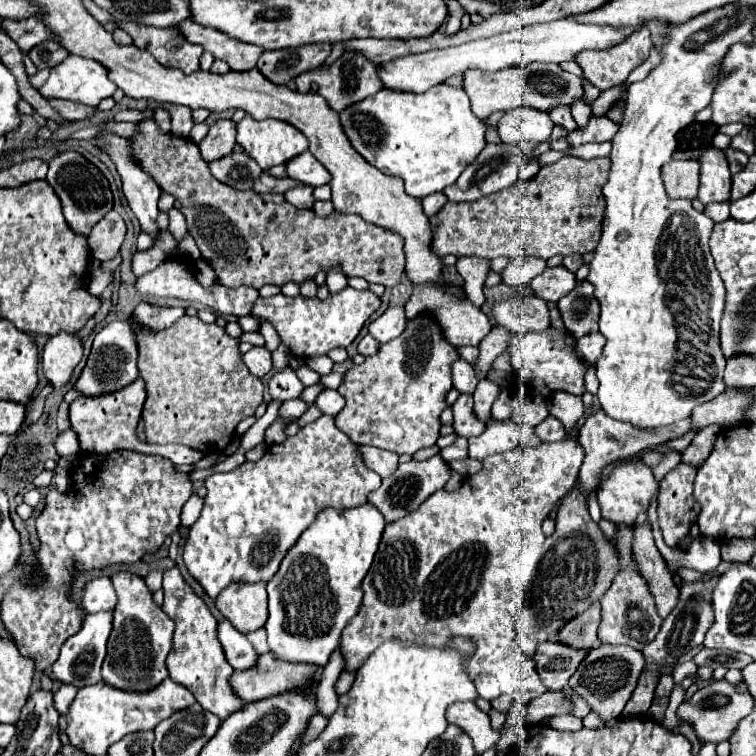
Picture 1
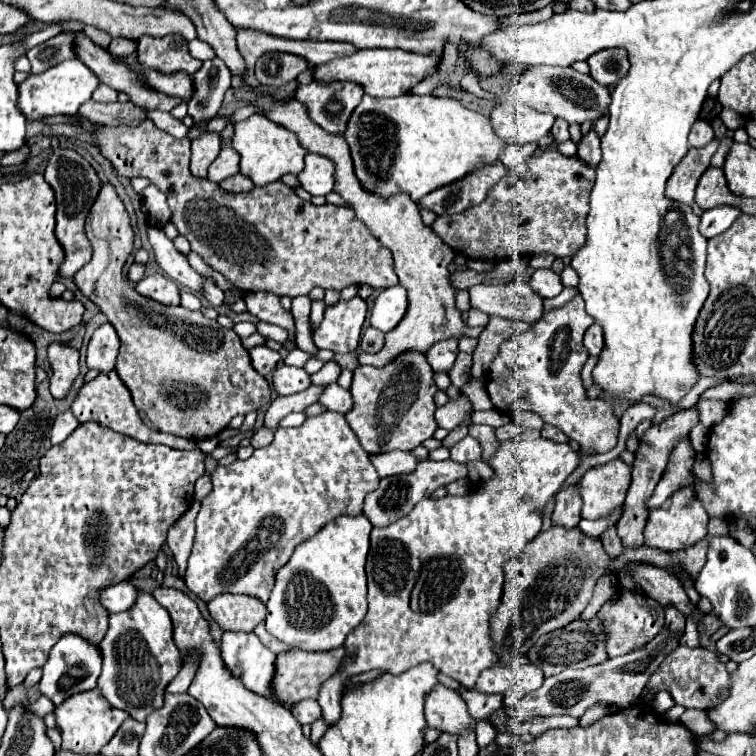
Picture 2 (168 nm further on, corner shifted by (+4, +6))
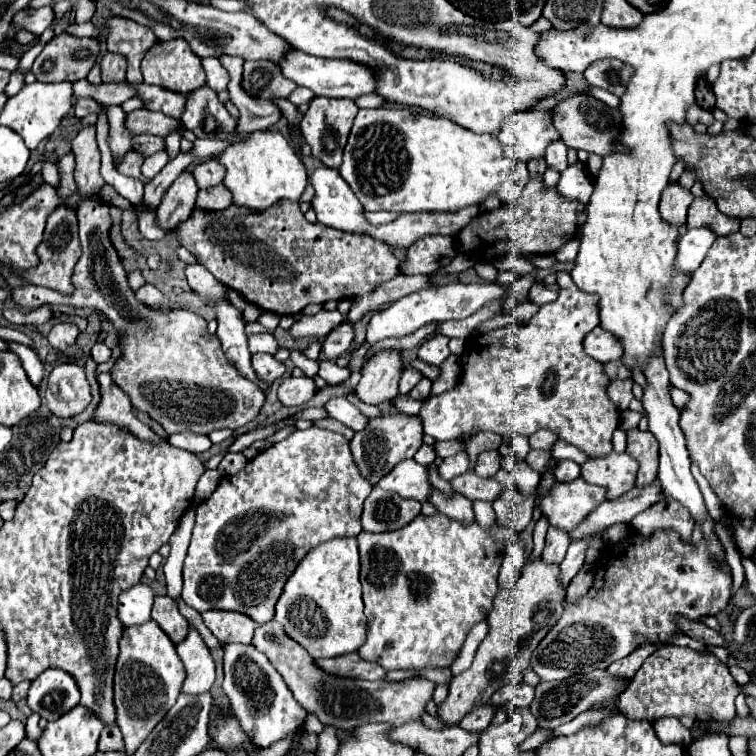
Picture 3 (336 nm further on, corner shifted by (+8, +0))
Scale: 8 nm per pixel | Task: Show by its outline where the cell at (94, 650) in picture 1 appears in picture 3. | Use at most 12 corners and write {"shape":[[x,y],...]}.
{"shape":[[48,669],[26,699],[34,713],[56,721],[78,705],[74,677]]}

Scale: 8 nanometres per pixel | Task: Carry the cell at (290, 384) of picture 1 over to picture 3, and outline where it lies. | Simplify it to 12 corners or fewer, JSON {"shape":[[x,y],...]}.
{"shape":[[288,377],[278,389],[282,405],[298,407],[318,391],[308,377]]}

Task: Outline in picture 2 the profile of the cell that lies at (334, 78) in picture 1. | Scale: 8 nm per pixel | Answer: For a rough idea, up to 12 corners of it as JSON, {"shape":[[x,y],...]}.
{"shape":[[312,81],[294,97],[314,123],[344,133],[360,83]]}

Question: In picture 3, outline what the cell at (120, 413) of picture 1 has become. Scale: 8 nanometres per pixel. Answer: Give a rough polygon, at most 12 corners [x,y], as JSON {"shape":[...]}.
{"shape":[[100,373],[94,421],[116,423],[146,441],[162,441],[134,417],[130,397]]}

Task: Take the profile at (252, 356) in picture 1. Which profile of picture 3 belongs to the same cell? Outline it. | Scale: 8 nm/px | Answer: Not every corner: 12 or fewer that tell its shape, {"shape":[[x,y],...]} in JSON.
{"shape":[[268,353],[252,357],[258,377],[276,381],[286,373],[286,365]]}

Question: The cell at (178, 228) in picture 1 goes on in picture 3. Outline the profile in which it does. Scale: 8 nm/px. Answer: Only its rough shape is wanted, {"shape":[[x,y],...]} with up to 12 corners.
{"shape":[[188,265],[190,289],[228,301],[226,287],[204,265]]}

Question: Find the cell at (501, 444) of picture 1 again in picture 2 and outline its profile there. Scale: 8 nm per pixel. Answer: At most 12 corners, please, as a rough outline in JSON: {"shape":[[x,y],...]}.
{"shape":[[466,435],[450,449],[450,459],[468,463],[482,459],[478,439]]}

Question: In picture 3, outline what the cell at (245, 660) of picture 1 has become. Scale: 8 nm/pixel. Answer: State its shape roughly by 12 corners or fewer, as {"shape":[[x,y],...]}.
{"shape":[[224,645],[224,693],[250,743],[304,729],[268,657]]}

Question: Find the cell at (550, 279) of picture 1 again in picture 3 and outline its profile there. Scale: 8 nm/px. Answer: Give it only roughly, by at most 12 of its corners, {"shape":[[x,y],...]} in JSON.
{"shape":[[534,283],[528,295],[536,305],[552,303],[556,291]]}

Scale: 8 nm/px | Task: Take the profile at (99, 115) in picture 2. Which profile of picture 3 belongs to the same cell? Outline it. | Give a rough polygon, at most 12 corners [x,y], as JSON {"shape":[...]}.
{"shape":[[148,109],[128,113],[134,135],[168,137],[184,129],[180,119]]}

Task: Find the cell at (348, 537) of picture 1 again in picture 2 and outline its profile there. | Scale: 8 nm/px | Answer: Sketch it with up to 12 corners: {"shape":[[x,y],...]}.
{"shape":[[340,515],[276,571],[266,629],[332,651],[366,615],[372,523]]}

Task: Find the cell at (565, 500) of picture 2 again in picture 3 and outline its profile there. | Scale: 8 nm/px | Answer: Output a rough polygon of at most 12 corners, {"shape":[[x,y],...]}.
{"shape":[[548,529],[542,561],[558,565],[568,549],[568,533]]}

